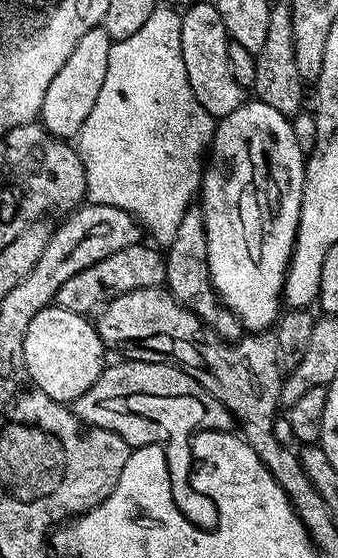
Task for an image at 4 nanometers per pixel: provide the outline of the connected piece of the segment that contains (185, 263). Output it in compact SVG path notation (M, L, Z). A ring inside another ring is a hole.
M191 207L184 211L184 219L180 219L180 227L176 227L176 239L172 239L164 253L166 263L165 288L169 289L181 305L188 307L192 315L196 315L209 325L219 337L223 339L237 339L243 336L244 330L240 319L232 315L232 311L218 298L218 292L208 271L206 255L208 245L206 243L206 228L204 227L204 215L201 208Z

